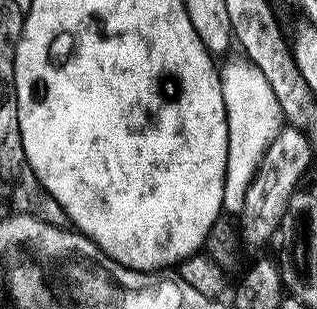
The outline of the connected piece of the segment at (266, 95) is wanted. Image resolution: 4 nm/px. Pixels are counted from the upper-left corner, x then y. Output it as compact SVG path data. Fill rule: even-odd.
M239 59L230 61L220 69L222 94L228 119L228 163L224 179L223 210L227 214L241 214L244 195L250 186L258 163L272 144L274 137L283 129L284 118L280 103L276 103L276 95L272 95L272 87L268 87L268 79L264 79L264 71L260 71L251 61Z

